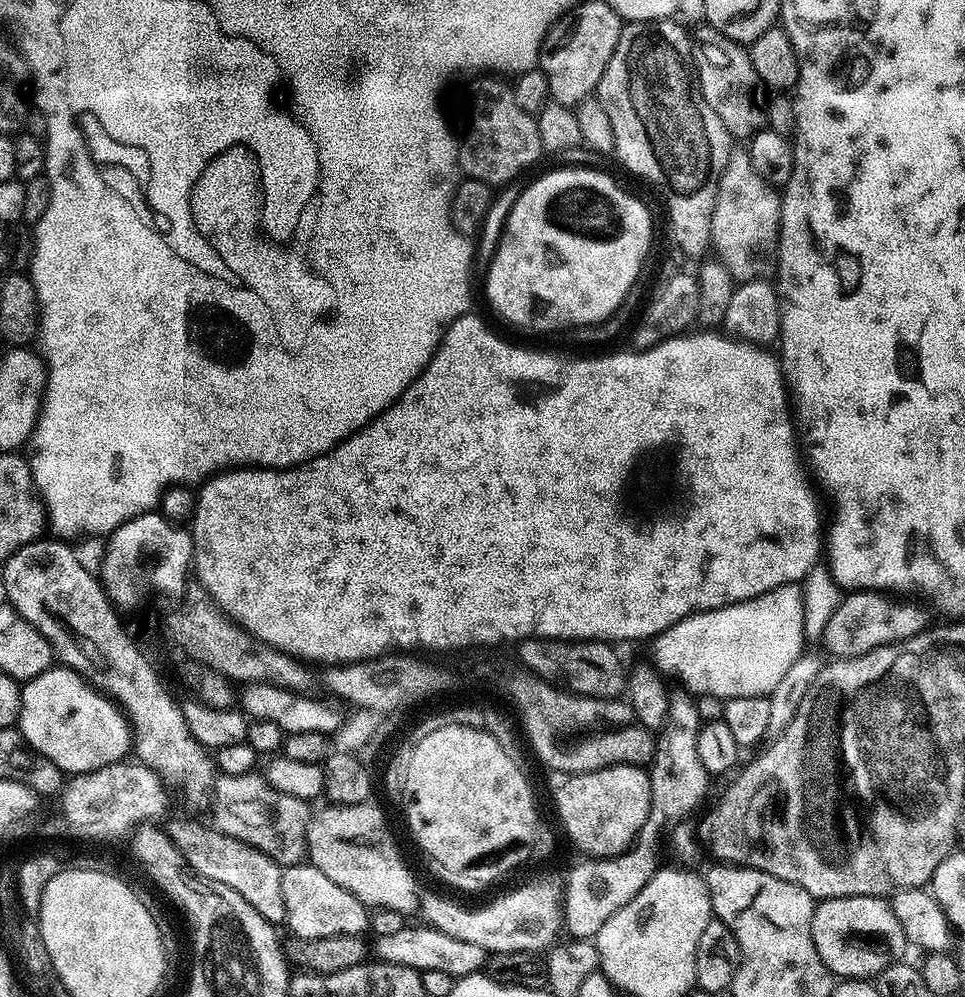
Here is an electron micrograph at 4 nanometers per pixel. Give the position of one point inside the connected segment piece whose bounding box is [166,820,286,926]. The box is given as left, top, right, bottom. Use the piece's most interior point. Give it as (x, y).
(215, 855)

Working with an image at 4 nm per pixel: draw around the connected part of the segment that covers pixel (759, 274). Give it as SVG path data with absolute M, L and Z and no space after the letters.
M733 147L726 162L726 170L722 170L720 175L712 215L712 248L718 259L726 266L726 270L730 270L733 280L737 282L763 280L773 271L778 260L781 199L781 193L771 184L767 184L759 176L758 170L754 170L754 162L750 162L750 154L743 147Z

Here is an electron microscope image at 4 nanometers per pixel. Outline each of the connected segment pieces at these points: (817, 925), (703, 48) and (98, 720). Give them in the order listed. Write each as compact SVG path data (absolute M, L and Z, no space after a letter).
M843 896L819 901L812 910L812 941L833 977L868 980L897 963L908 939L891 903L879 896Z
M700 26L695 29L692 41L692 62L696 65L696 74L700 81L700 89L710 102L710 110L722 118L722 126L734 138L751 138L758 132L765 131L766 112L762 100L756 97L762 85L752 65L749 49L743 44L736 44L720 32L710 27Z
M53 666L48 668L38 678L27 681L21 687L22 706L20 707L20 719L18 730L24 736L31 748L38 750L54 766L58 766L66 774L79 774L81 772L93 772L102 766L119 764L124 756L133 751L134 739L131 727L121 709L105 693L98 688L93 688L87 680L82 679L72 668Z

